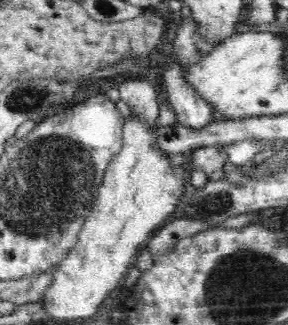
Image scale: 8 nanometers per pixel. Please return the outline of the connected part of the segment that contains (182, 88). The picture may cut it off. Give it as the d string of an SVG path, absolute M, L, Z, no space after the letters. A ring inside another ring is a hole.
M173 61L163 74L167 101L174 108L179 124L193 130L203 130L215 122L213 110L188 84L184 84L181 67Z

